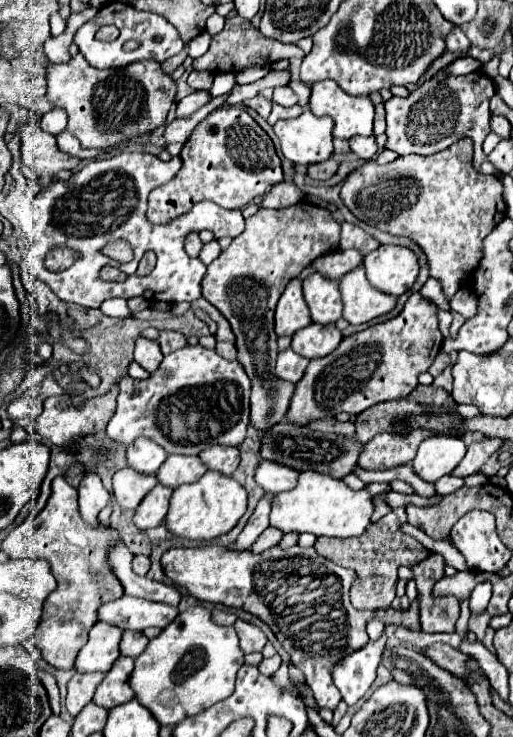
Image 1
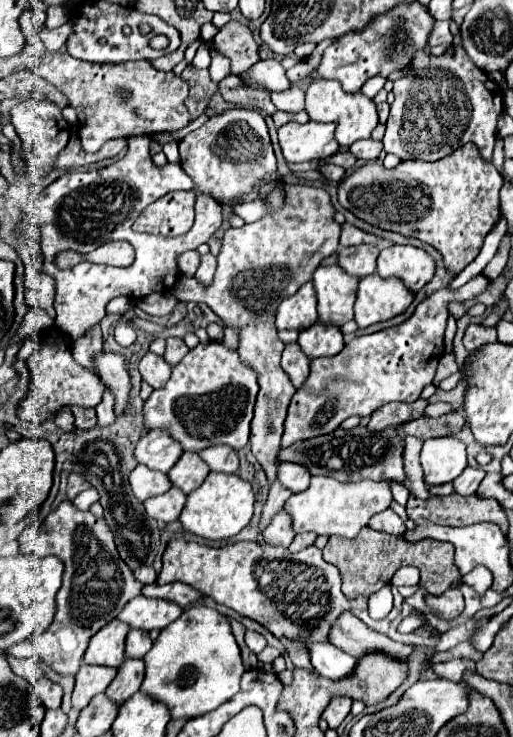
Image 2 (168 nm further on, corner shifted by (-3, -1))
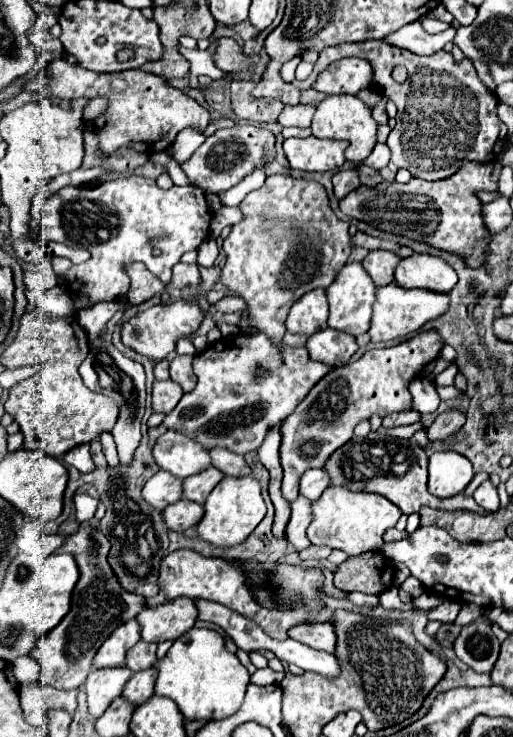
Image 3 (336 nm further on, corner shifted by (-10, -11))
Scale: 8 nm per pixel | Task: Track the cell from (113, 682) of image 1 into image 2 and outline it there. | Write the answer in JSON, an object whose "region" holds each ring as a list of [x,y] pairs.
{"region":[[[125,659],[117,669],[115,679],[105,689],[105,695],[115,703],[123,705],[131,695],[135,695],[143,681],[143,661],[141,659]]]}

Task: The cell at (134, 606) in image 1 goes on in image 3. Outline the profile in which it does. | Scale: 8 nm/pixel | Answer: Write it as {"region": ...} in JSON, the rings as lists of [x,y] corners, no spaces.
{"region":[[[176,597],[164,605],[144,607],[136,619],[140,623],[140,633],[144,641],[162,643],[166,639],[174,641],[182,637],[188,629],[194,627],[196,617],[196,601],[190,597]]]}

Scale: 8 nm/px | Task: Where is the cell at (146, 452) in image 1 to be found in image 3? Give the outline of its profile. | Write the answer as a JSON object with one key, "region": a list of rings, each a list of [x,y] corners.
{"region":[[[166,431],[152,453],[160,469],[180,479],[196,475],[212,465],[208,449],[178,431]]]}

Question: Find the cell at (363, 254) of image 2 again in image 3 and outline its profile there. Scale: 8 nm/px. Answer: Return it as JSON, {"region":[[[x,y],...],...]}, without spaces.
{"region":[[[370,251],[366,259],[362,261],[368,275],[374,279],[374,283],[388,285],[394,281],[394,269],[400,263],[400,257],[392,251]]]}

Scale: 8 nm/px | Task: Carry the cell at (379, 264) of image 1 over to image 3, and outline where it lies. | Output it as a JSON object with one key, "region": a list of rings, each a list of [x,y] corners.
{"region":[[[422,253],[402,259],[394,279],[404,289],[428,289],[436,293],[448,293],[458,281],[456,271],[444,259]]]}

